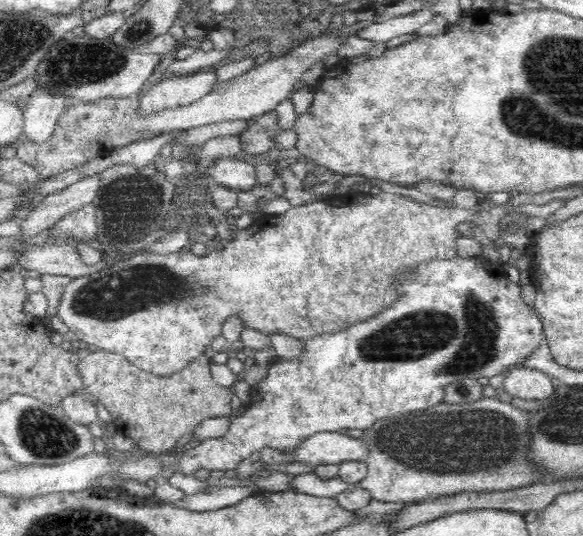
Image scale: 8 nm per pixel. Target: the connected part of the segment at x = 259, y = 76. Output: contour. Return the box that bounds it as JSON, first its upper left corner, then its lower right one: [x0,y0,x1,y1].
[17,37,345,179]

